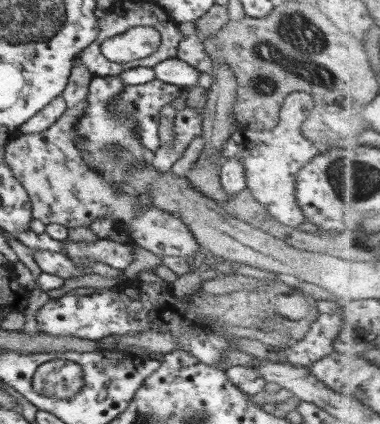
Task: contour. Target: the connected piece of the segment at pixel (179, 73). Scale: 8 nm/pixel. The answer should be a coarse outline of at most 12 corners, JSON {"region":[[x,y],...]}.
{"region":[[177,56],[152,69],[161,82],[189,88],[200,71]]}

